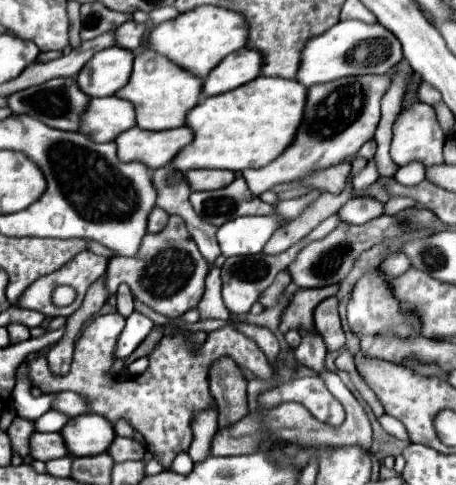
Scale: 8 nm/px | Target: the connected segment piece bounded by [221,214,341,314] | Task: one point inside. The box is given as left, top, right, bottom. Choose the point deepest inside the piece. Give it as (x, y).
(244, 278)

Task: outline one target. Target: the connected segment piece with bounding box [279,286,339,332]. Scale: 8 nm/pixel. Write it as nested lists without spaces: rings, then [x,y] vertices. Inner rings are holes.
[[[325,286],[325,288],[313,288],[313,290],[297,290],[297,294],[291,298],[291,304],[283,312],[281,318],[281,332],[289,330],[307,330],[313,332],[313,310],[319,302],[323,302],[329,296],[335,296],[339,286]]]

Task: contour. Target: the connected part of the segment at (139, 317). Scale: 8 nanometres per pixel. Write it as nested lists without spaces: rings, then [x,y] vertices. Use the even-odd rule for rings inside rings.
[[[133,312],[129,318],[127,318],[127,324],[123,328],[123,332],[119,334],[117,338],[117,346],[115,346],[115,358],[121,360],[121,358],[127,358],[141,342],[143,338],[151,332],[153,328],[153,322],[143,316],[141,312]]]

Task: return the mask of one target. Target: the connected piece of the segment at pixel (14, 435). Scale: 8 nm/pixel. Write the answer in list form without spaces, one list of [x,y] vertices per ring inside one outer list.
[[[15,418],[13,424],[9,426],[9,438],[11,438],[11,446],[15,454],[21,454],[25,460],[29,458],[29,438],[35,432],[35,422],[33,420],[25,420],[25,418]]]

